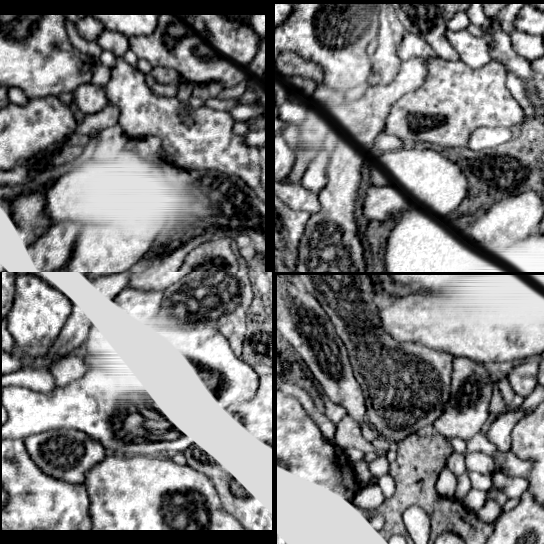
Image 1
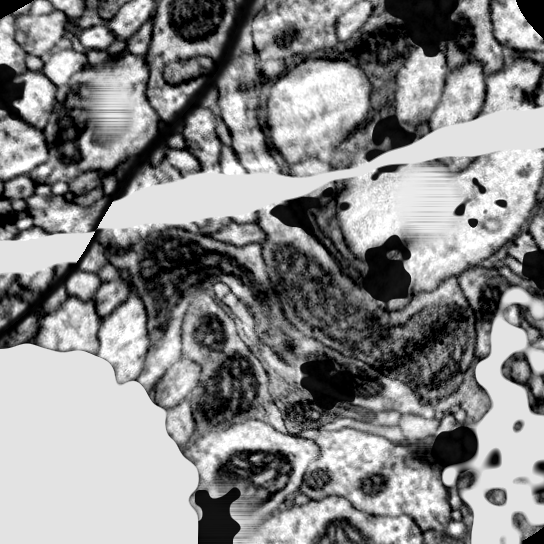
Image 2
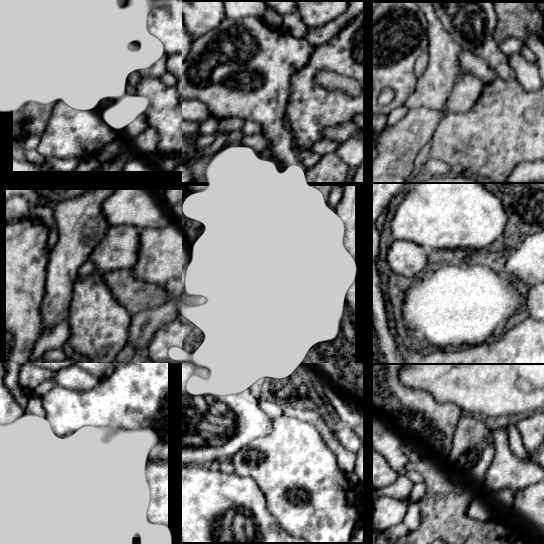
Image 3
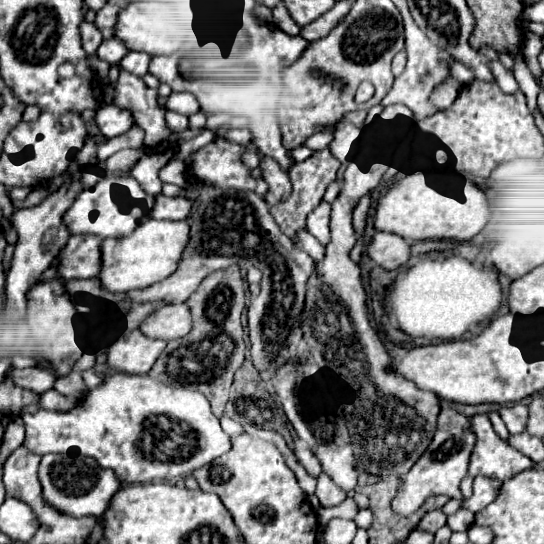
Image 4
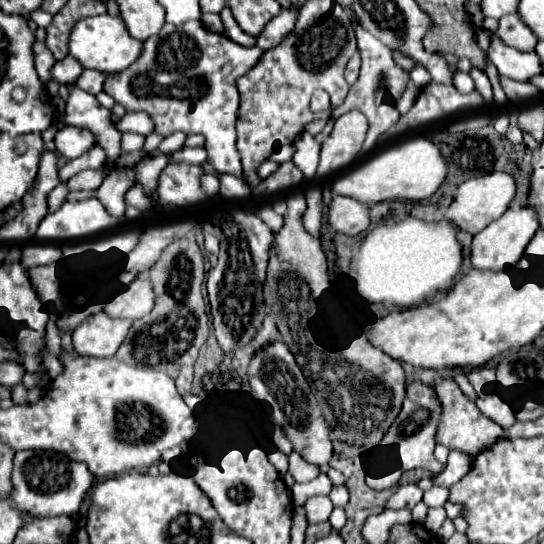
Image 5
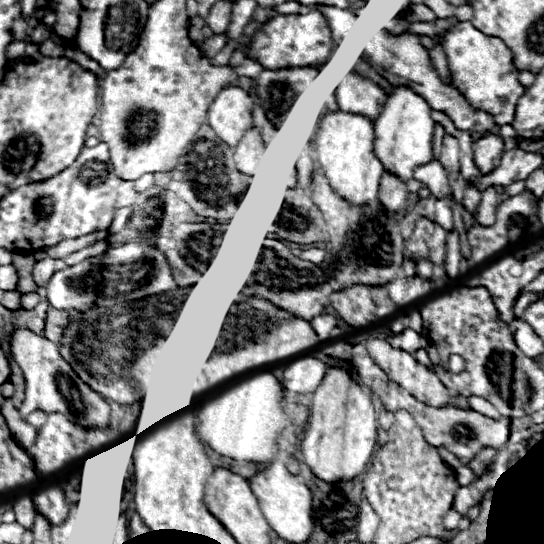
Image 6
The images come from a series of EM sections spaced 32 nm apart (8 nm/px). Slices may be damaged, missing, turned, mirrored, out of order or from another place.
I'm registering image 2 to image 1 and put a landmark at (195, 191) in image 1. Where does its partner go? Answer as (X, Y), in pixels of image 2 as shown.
(149, 265)

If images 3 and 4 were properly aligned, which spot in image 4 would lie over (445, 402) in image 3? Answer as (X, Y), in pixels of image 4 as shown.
(426, 393)

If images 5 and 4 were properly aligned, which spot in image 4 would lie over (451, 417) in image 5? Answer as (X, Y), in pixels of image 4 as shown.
(480, 448)

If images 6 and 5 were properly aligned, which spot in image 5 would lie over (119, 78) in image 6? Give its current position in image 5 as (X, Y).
(94, 461)

